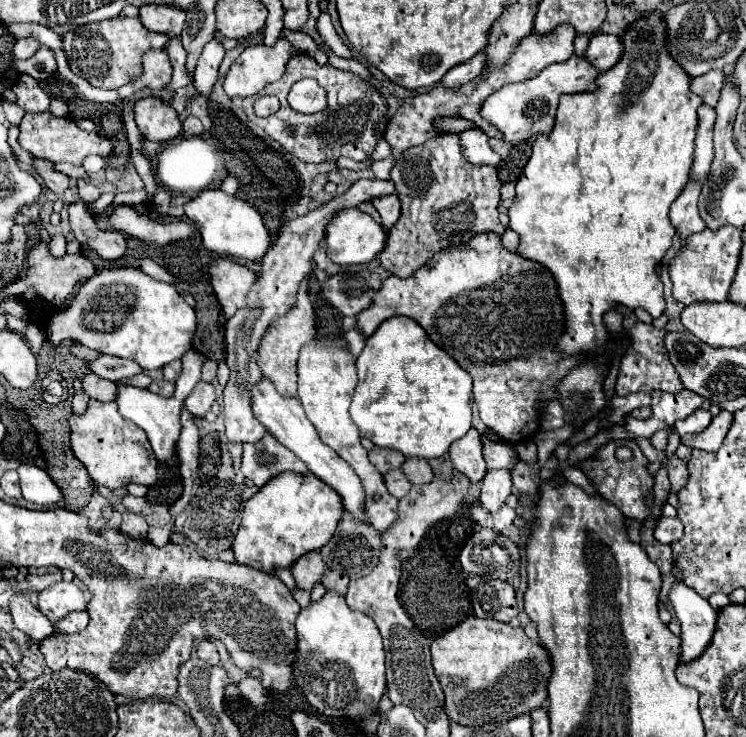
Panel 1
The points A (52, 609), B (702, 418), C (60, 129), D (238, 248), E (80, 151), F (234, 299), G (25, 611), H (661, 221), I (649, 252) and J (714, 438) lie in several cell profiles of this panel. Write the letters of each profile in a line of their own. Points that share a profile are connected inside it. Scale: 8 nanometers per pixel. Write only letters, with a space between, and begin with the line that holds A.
A
B
C E
D
F
G
H I
J

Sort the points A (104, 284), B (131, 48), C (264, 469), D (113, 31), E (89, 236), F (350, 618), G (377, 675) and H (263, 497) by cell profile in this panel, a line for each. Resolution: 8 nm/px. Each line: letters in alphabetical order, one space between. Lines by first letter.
A
B D
C
E
F G
H

